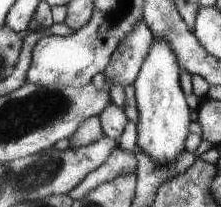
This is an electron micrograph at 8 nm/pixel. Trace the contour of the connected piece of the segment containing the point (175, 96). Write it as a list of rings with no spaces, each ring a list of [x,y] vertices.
[[[153,35],[153,44],[132,85],[135,87],[139,109],[137,147],[141,147],[153,161],[157,161],[159,167],[171,163],[179,153],[186,151],[185,141],[192,122],[192,109],[187,105],[186,93],[182,89],[182,71],[179,57],[175,55],[175,49],[171,49],[169,41],[157,39]]]

